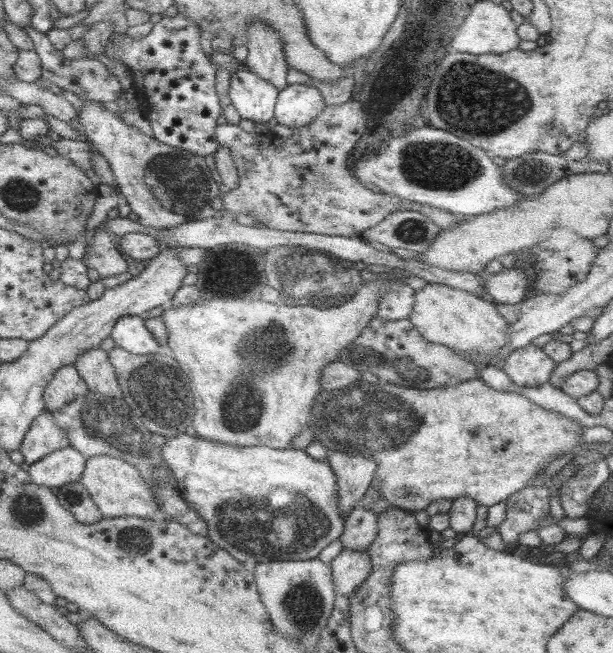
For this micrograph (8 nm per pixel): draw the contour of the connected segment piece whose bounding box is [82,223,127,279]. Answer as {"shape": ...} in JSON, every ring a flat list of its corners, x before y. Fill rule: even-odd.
{"shape":[[103,223,98,228,99,230,91,236,88,244,92,250,86,250,82,262,87,268,98,272,101,279,127,272,126,260,114,243,114,236,105,230]]}

